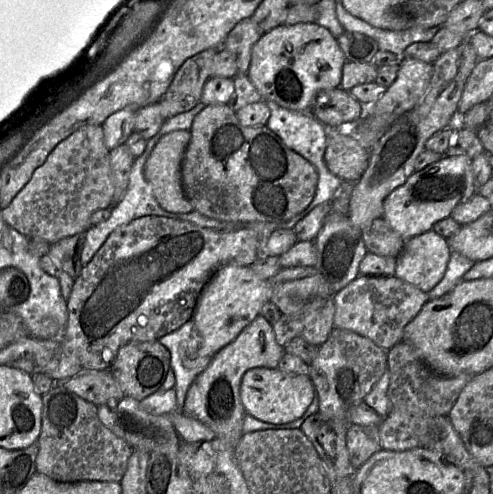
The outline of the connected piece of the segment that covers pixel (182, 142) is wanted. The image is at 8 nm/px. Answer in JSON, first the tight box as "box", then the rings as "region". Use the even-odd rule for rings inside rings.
{"box":[144,130,194,213],"region":[[[176,130],[166,134],[155,145],[144,165],[144,177],[151,186],[155,199],[169,212],[189,213],[194,210],[184,194],[181,175],[181,164],[190,139],[190,130]]]}

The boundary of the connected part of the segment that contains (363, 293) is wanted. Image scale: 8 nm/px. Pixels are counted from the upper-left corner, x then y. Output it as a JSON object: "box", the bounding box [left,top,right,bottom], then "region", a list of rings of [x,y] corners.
{"box":[333,275,428,351],"region":[[[359,275],[333,295],[334,326],[369,338],[388,351],[402,341],[405,326],[428,301],[428,293],[393,276]]]}

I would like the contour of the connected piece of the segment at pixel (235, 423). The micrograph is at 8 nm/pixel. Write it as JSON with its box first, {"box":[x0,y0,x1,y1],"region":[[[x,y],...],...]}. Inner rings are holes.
{"box":[181,314,286,449],"region":[[[261,314],[258,315],[228,345],[223,347],[210,361],[207,368],[191,384],[181,412],[209,427],[216,436],[228,442],[235,449],[242,436],[242,424],[246,411],[240,398],[242,377],[256,367],[278,368],[279,361],[286,353],[277,343],[272,324]]]}

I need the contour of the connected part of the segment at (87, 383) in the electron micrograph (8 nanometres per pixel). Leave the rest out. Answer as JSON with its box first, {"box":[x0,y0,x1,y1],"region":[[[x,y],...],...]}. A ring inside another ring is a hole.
{"box":[60,369,126,406],"region":[[[109,369],[80,373],[76,376],[62,381],[60,384],[66,389],[77,394],[84,400],[97,406],[105,404],[109,400],[121,400],[123,398],[126,398]]]}

